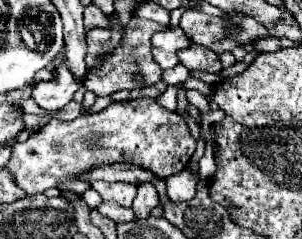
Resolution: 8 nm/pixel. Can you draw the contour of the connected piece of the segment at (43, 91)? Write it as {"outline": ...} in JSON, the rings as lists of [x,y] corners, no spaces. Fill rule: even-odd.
{"outline":[[[61,50],[57,54],[59,66],[55,66],[55,78],[53,80],[41,80],[33,88],[33,100],[45,108],[45,110],[61,110],[71,100],[73,94],[83,86],[85,80],[77,80],[69,68],[65,68],[65,52]]]}

